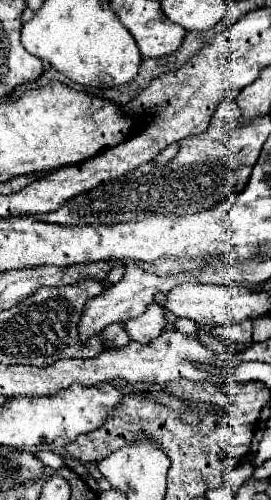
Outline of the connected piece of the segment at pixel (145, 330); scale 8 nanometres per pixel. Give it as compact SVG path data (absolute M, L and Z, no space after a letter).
M149 303L149 307L145 309L143 315L139 315L135 319L129 319L125 323L125 331L127 331L131 341L151 343L153 339L157 339L157 335L161 335L165 323L167 323L165 311L161 311L161 305Z

